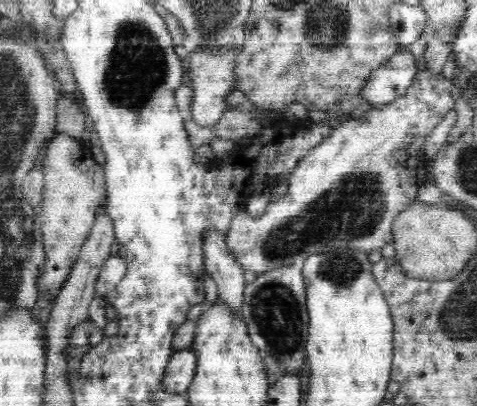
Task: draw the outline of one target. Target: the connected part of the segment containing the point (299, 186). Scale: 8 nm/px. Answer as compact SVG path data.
M431 69L429 72L423 70L419 76L415 76L415 79L410 84L409 88L405 90L405 94L397 96L393 102L389 104L383 104L379 108L374 108L363 113L363 117L359 119L351 119L341 123L341 126L334 128L331 134L321 141L317 146L314 146L307 156L304 156L299 164L289 173L287 177L288 191L286 195L276 201L269 203L265 212L258 217L251 217L245 212L237 214L235 220L229 228L228 236L225 237L225 241L228 244L228 249L231 250L232 255L236 258L236 261L243 266L244 272L255 272L255 274L265 274L267 270L277 270L281 266L300 266L304 260L312 254L329 253L335 251L351 249L361 249L362 252L370 253L372 250L381 249L386 244L393 243L394 237L392 234L393 222L397 218L397 215L406 209L409 205L412 205L415 200L415 195L419 190L419 187L423 185L430 177L430 172L426 169L426 157L423 152L423 143L426 136L447 116L447 112L453 107L453 98L451 98L451 90L453 90L453 84L450 80L445 78L433 78L431 76Z

